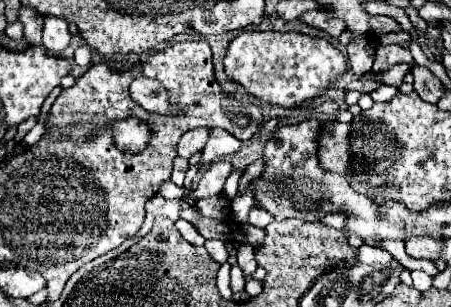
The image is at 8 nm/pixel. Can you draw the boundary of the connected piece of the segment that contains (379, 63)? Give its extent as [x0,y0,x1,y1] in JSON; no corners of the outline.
[373,46,415,72]

